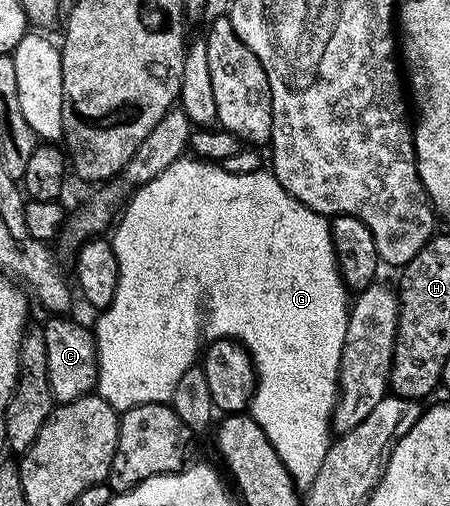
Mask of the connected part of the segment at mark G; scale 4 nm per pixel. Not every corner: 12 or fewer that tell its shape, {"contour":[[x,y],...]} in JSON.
{"contour":[[267,171],[127,197],[95,391],[171,401],[200,323],[256,367],[297,489],[328,453],[350,292]]}

